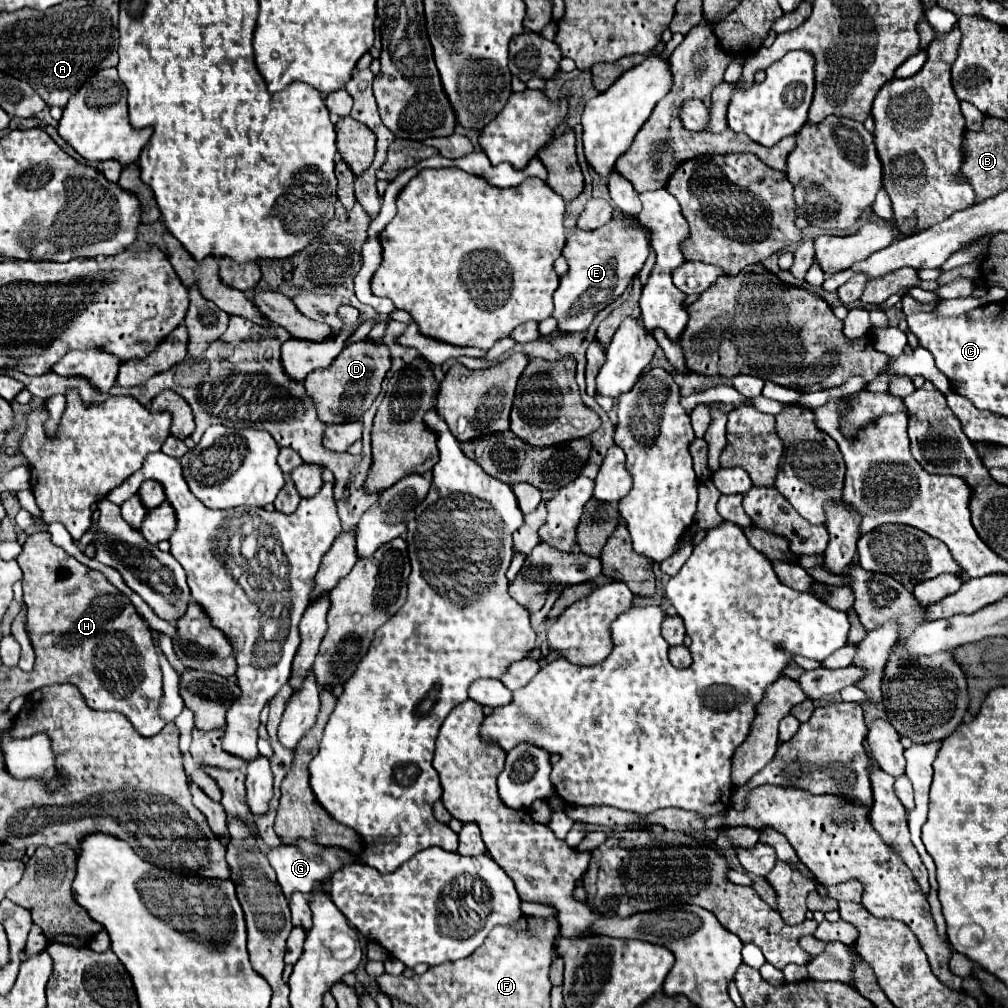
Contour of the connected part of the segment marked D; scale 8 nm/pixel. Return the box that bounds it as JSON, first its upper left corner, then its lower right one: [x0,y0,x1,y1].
[303,341,391,425]

